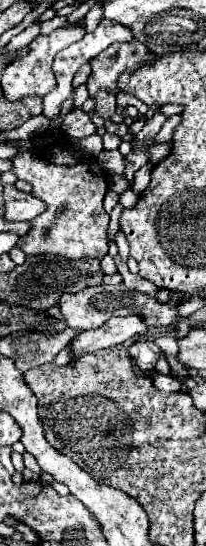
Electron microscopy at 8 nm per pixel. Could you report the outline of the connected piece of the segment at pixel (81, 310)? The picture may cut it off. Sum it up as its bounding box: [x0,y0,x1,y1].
[59,283,185,331]

